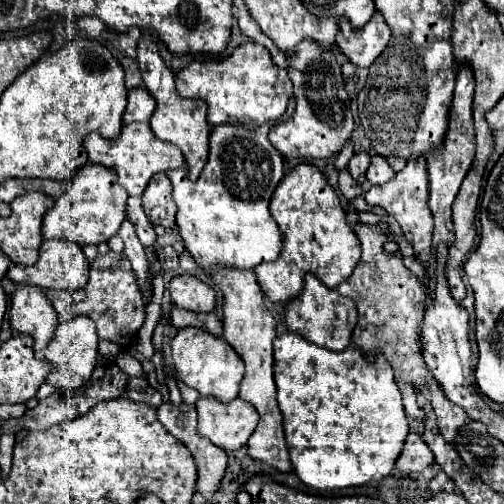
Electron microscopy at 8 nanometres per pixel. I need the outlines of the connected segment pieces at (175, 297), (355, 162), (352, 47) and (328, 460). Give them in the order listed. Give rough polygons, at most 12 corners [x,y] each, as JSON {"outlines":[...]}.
{"outlines":[[[194,276],[170,280],[172,304],[212,312],[216,292]],[[356,154],[348,162],[350,176],[362,186],[370,154]],[[382,14],[360,30],[340,20],[338,48],[368,68],[386,48]],[[274,340],[304,486],[392,472],[410,428],[388,362]]]}

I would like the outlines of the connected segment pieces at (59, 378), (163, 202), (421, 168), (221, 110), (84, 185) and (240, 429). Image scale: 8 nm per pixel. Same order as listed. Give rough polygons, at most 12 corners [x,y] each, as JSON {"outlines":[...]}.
{"outlines":[[[94,322],[60,324],[48,348],[36,352],[56,370],[54,388],[74,390],[96,368]],[[156,174],[142,194],[146,216],[166,230],[176,226],[172,182]],[[426,158],[364,200],[396,218],[420,264],[430,260]],[[248,40],[186,66],[182,98],[210,126],[256,130],[286,112],[292,82]],[[86,164],[48,210],[46,240],[108,242],[126,218],[114,170]],[[198,398],[198,434],[240,450],[258,424],[254,406]]]}

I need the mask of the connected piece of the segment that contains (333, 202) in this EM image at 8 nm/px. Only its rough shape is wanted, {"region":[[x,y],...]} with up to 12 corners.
{"region":[[300,164],[270,200],[284,248],[254,274],[272,302],[360,258],[334,188]]}

